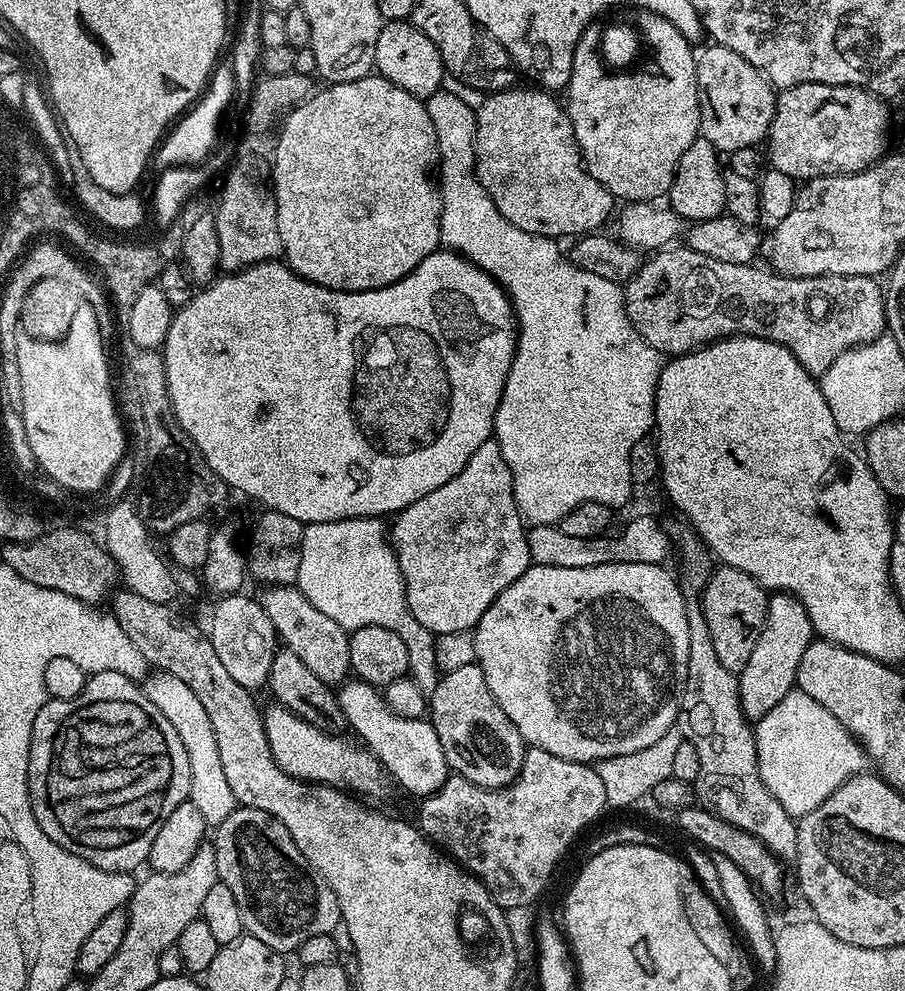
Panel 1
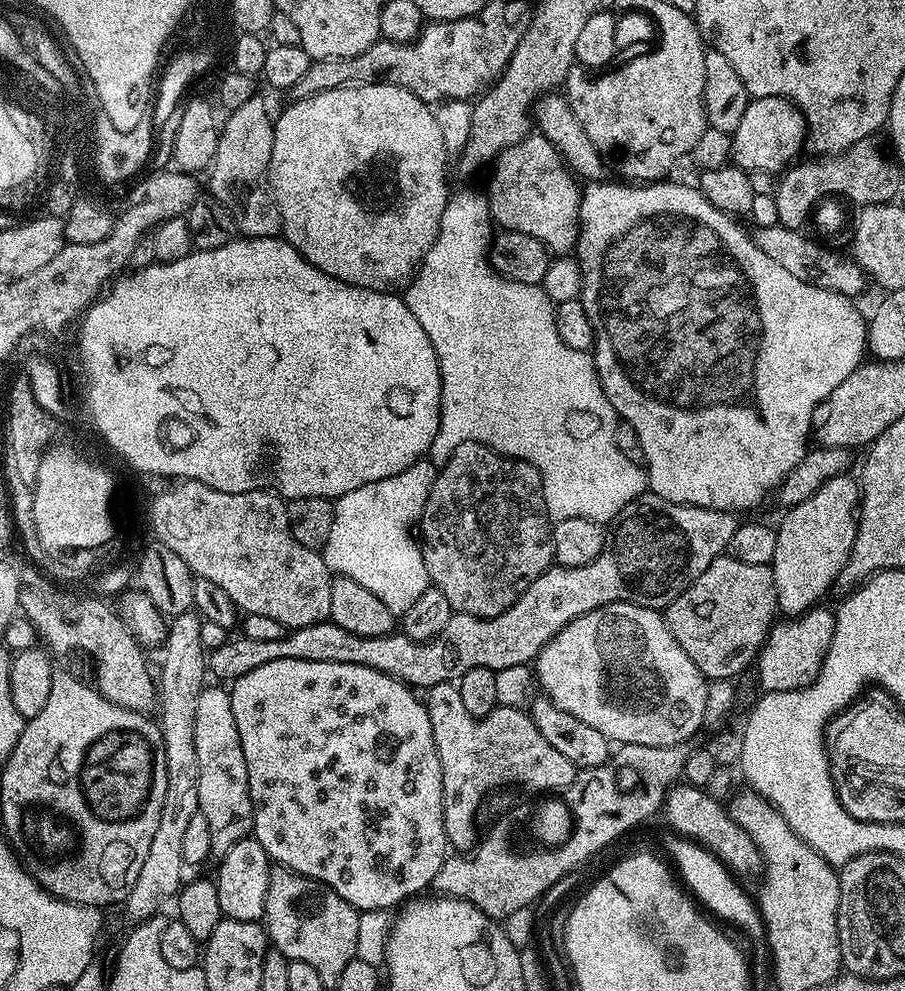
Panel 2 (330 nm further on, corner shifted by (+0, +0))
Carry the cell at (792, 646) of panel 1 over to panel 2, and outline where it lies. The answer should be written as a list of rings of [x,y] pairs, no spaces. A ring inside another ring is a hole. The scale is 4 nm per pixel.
[[[852,474],[830,478],[806,502],[798,502],[798,506],[787,509],[776,528],[776,545],[771,562],[772,577],[776,587],[776,607],[785,617],[795,618],[815,608],[829,591],[833,591],[838,574],[842,574],[842,566],[850,558],[850,550],[856,537],[856,522],[860,510],[860,486],[857,477]]]

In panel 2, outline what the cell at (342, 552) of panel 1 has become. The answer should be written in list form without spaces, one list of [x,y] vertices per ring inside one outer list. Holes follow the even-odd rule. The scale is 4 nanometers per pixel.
[[[421,458],[402,470],[402,474],[358,486],[358,490],[350,490],[350,494],[334,500],[334,526],[330,526],[330,538],[326,538],[322,549],[329,573],[354,578],[354,582],[366,586],[393,614],[410,610],[430,587],[414,529],[437,471],[431,459]]]

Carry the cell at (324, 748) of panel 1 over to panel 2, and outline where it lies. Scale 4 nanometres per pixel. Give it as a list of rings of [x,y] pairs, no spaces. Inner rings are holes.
[[[286,658],[278,662],[266,662],[266,666],[258,666],[258,670],[250,670],[250,674],[242,674],[231,681],[230,695],[234,726],[238,726],[238,738],[246,758],[248,789],[252,799],[251,835],[262,846],[262,850],[266,850],[273,865],[289,868],[291,872],[330,886],[330,890],[346,898],[346,902],[350,902],[350,906],[360,912],[395,909],[423,893],[420,892],[423,888],[431,889],[435,885],[438,870],[450,852],[442,818],[442,768],[434,746],[428,705],[421,697],[420,700],[416,697],[419,695],[409,685],[365,664]]]

